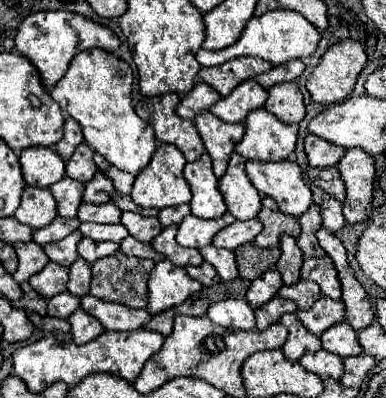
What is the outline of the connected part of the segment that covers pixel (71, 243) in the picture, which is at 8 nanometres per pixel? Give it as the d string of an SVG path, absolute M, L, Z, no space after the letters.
M74 230L72 234L68 234L66 238L62 238L60 242L50 242L48 246L44 246L46 250L46 256L56 262L56 264L62 264L62 266L72 266L72 262L78 258L78 252L76 252L76 246L80 242L82 234L80 230Z

